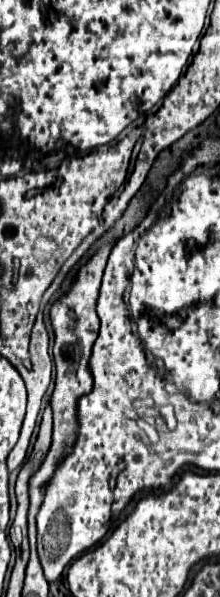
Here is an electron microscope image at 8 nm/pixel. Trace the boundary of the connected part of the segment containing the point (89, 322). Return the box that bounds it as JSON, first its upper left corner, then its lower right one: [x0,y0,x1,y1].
[30,244,110,528]

